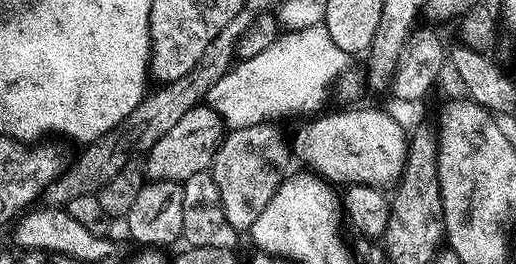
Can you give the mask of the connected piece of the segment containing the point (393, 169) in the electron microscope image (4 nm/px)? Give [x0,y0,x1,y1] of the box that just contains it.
[301,107,409,189]

